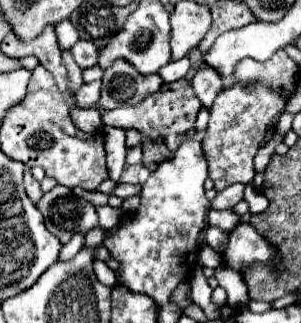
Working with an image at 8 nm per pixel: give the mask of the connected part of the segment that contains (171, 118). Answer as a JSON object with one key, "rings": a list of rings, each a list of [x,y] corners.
{"rings":[[[178,79],[174,83],[164,83],[154,95],[150,95],[148,99],[144,99],[138,105],[104,111],[102,113],[102,123],[110,125],[110,127],[118,127],[118,129],[136,129],[138,133],[142,133],[148,139],[164,139],[170,133],[182,135],[182,133],[192,131],[200,107],[202,107],[202,103],[196,97],[190,81],[188,79]]]}

